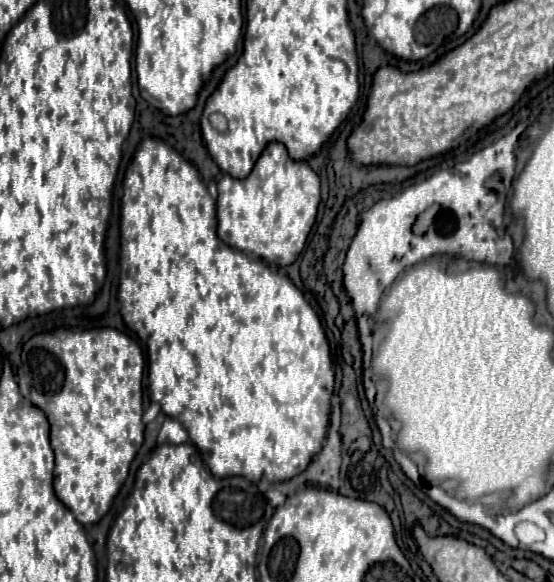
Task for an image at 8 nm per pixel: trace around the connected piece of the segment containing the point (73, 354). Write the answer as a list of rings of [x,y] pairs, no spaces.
[[[60,328],[32,336],[22,348],[22,364],[16,380],[22,396],[48,416],[50,446],[56,454],[54,490],[80,524],[94,524],[108,512],[128,476],[136,450],[142,446],[142,372],[144,356],[140,346],[114,328]]]

